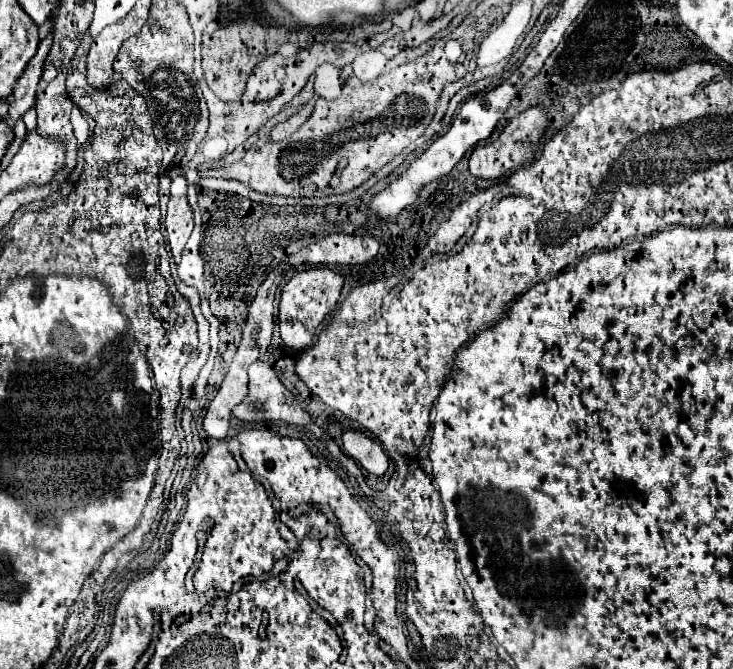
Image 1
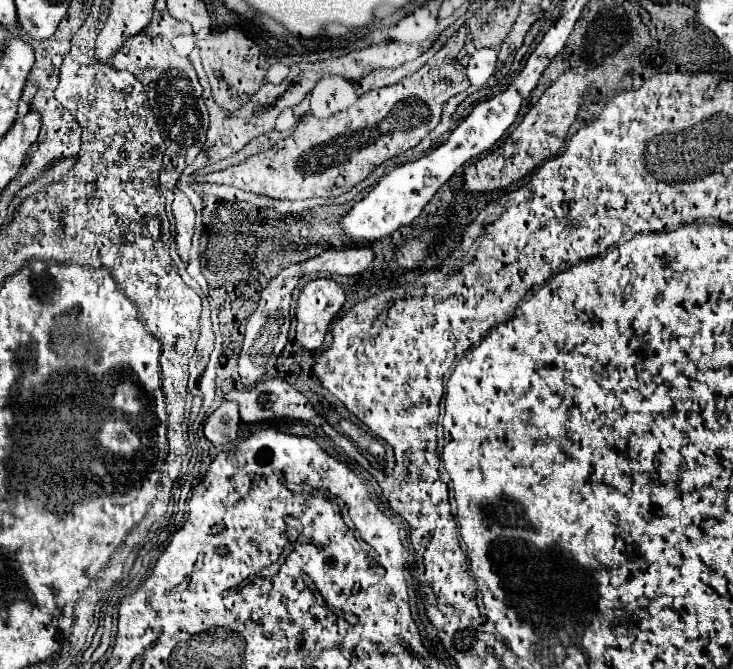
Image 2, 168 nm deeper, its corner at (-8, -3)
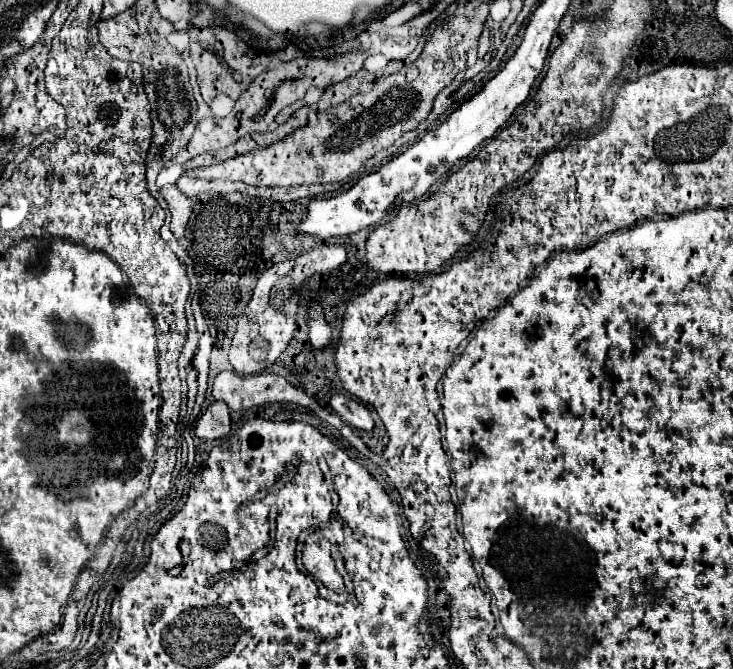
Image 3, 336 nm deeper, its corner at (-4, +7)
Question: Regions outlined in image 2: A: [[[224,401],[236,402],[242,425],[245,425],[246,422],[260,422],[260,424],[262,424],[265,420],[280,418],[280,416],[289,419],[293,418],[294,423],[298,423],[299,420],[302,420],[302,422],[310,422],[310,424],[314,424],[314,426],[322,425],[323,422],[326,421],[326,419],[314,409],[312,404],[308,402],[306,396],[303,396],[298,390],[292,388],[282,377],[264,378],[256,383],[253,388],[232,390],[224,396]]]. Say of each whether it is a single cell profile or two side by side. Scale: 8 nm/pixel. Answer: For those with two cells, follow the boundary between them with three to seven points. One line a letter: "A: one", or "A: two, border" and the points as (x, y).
A: one

